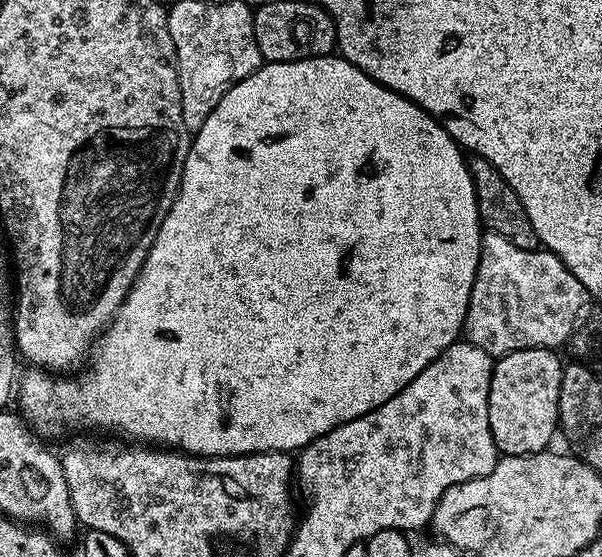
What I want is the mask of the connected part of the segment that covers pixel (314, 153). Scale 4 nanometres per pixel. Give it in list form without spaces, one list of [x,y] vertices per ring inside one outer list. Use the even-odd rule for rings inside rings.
[[[332,53],[332,54],[330,54],[330,55],[322,55],[322,56],[321,56],[321,57],[313,57],[313,58],[312,58],[312,59],[298,59],[298,60],[297,60],[297,61],[293,61],[293,62],[292,62],[292,63],[268,63],[268,62],[264,62],[264,63],[263,63],[263,64],[262,64],[262,65],[261,65],[261,66],[260,66],[260,67],[258,67],[258,68],[257,68],[257,69],[256,69],[256,71],[255,71],[255,72],[253,72],[253,74],[251,74],[251,75],[250,75],[250,76],[249,76],[249,77],[245,77],[245,78],[244,78],[244,79],[243,79],[243,80],[242,80],[242,81],[241,81],[241,82],[239,82],[239,83],[238,83],[238,84],[237,84],[237,85],[233,85],[233,89],[229,89],[229,93],[225,93],[225,97],[221,97],[221,101],[220,101],[220,102],[219,102],[219,104],[218,104],[218,105],[217,105],[217,109],[213,109],[213,113],[209,113],[209,117],[205,117],[205,125],[201,125],[201,129],[200,129],[200,130],[199,130],[199,131],[196,131],[196,132],[194,132],[194,135],[193,135],[193,138],[192,138],[192,141],[191,141],[191,148],[190,148],[190,149],[189,149],[189,157],[185,157],[185,169],[184,169],[184,170],[183,170],[183,176],[182,176],[182,177],[181,177],[181,185],[180,185],[180,186],[179,186],[179,192],[178,192],[178,193],[177,193],[177,197],[176,197],[176,198],[175,198],[175,200],[174,200],[174,201],[173,201],[173,205],[172,205],[172,206],[171,206],[171,208],[170,208],[170,209],[169,209],[169,213],[168,213],[168,214],[167,214],[167,216],[166,216],[166,217],[165,217],[165,221],[161,221],[161,229],[157,229],[157,237],[156,237],[156,238],[155,238],[155,240],[154,240],[154,241],[153,241],[153,245],[152,245],[152,246],[151,246],[151,248],[150,248],[150,249],[149,249],[149,253],[148,253],[148,254],[147,254],[147,256],[146,256],[146,257],[145,257],[145,265],[141,265],[141,269],[140,269],[140,270],[139,270],[139,276],[138,276],[138,277],[136,277],[136,278],[135,278],[135,281],[134,281],[134,283],[133,283],[133,285],[132,285],[132,286],[131,286],[131,292],[130,292],[130,293],[129,293],[129,294],[128,294],[128,295],[127,295],[127,296],[126,296],[126,297],[125,297],[125,301],[124,301],[124,302],[123,302],[123,304],[121,304],[121,305],[120,305],[120,306],[119,306],[119,311],[118,311],[118,313],[116,313],[116,315],[115,315],[115,316],[113,316],[113,318],[111,318],[111,324],[110,324],[110,325],[108,325],[108,326],[107,326],[107,329],[106,329],[106,331],[104,331],[104,332],[103,332],[103,334],[102,334],[102,335],[100,335],[100,336],[99,336],[99,338],[98,338],[98,339],[96,339],[96,340],[95,340],[95,342],[94,342],[94,344],[93,344],[93,350],[92,350],[92,351],[91,351],[91,352],[90,352],[90,355],[89,355],[89,364],[90,364],[90,363],[91,363],[91,368],[89,368],[89,369],[88,369],[88,371],[87,371],[87,372],[85,372],[85,373],[84,373],[84,375],[79,375],[79,376],[77,376],[77,377],[76,377],[76,379],[67,379],[67,378],[71,378],[71,377],[60,377],[60,376],[59,376],[59,375],[58,375],[58,374],[55,374],[55,373],[48,373],[48,372],[46,372],[46,371],[44,371],[44,370],[42,370],[42,369],[27,369],[27,370],[31,370],[31,371],[27,371],[27,372],[25,372],[25,373],[24,373],[24,375],[23,375],[23,372],[22,372],[22,375],[21,375],[21,378],[20,378],[20,379],[19,379],[19,380],[18,380],[18,383],[17,383],[17,403],[18,403],[18,399],[19,399],[19,407],[20,407],[20,409],[19,409],[19,408],[18,408],[18,410],[19,410],[19,411],[20,411],[20,412],[21,412],[21,415],[22,415],[22,418],[23,418],[23,419],[24,419],[24,420],[26,420],[26,422],[27,422],[27,423],[28,423],[28,424],[30,424],[30,426],[31,426],[31,427],[32,427],[32,428],[34,428],[34,430],[35,430],[35,431],[36,431],[36,432],[39,432],[39,433],[43,433],[43,430],[47,430],[47,431],[51,431],[51,430],[53,430],[53,429],[54,429],[54,427],[108,427],[108,429],[109,429],[109,430],[111,430],[111,431],[120,431],[120,433],[121,433],[121,434],[123,434],[123,435],[128,435],[128,437],[127,437],[127,436],[123,436],[123,437],[126,437],[126,438],[127,438],[127,439],[128,439],[128,440],[131,440],[131,441],[142,441],[142,442],[143,442],[143,443],[144,443],[144,444],[147,444],[147,445],[158,445],[158,446],[159,446],[159,447],[160,447],[160,448],[163,448],[163,449],[174,449],[174,450],[176,450],[176,451],[181,451],[181,452],[184,452],[184,453],[186,453],[186,454],[188,454],[188,455],[198,455],[198,456],[200,456],[200,457],[222,457],[222,456],[224,456],[224,455],[255,455],[255,454],[257,454],[257,452],[259,452],[259,451],[286,451],[286,452],[288,452],[288,453],[295,453],[295,452],[298,452],[298,451],[299,451],[299,450],[300,450],[300,449],[302,449],[302,448],[305,448],[305,447],[308,447],[308,446],[309,446],[309,445],[310,445],[310,444],[311,444],[311,443],[314,443],[314,442],[315,442],[315,440],[317,440],[317,439],[320,439],[320,437],[322,437],[322,435],[327,435],[327,434],[329,434],[329,433],[330,433],[330,431],[332,431],[332,430],[333,430],[333,429],[334,429],[334,427],[339,427],[339,426],[341,426],[341,424],[343,424],[343,423],[348,423],[348,422],[349,422],[349,421],[353,421],[353,420],[354,420],[354,419],[356,419],[356,418],[357,418],[357,417],[361,417],[361,416],[362,416],[362,415],[367,415],[367,414],[368,414],[368,413],[369,413],[369,412],[371,412],[371,411],[376,411],[376,410],[377,410],[377,408],[379,408],[379,407],[380,407],[380,406],[381,406],[381,405],[385,405],[385,401],[389,401],[389,400],[390,400],[390,399],[391,399],[391,398],[393,398],[393,397],[394,397],[394,395],[396,395],[396,393],[398,393],[398,391],[400,391],[400,390],[401,390],[401,389],[405,389],[405,385],[409,385],[409,381],[413,381],[413,377],[417,377],[417,373],[421,373],[421,369],[425,369],[425,365],[429,365],[429,364],[430,364],[430,363],[432,363],[432,361],[434,361],[434,360],[435,360],[435,358],[436,358],[436,357],[438,357],[438,356],[439,356],[439,354],[440,354],[440,353],[441,353],[441,352],[442,352],[442,351],[444,351],[444,350],[445,350],[445,349],[449,349],[449,345],[453,345],[453,344],[454,344],[454,343],[456,343],[456,341],[457,341],[457,340],[458,340],[458,339],[459,339],[459,338],[460,338],[460,336],[462,336],[462,335],[463,335],[463,334],[464,334],[464,331],[465,331],[465,324],[466,324],[466,322],[467,322],[467,310],[468,310],[468,309],[469,309],[469,297],[470,297],[470,296],[471,296],[471,294],[472,294],[472,293],[473,293],[473,281],[474,281],[474,280],[475,280],[475,274],[476,274],[476,273],[477,273],[477,265],[478,265],[478,264],[479,264],[479,258],[480,258],[480,257],[481,257],[481,241],[482,241],[482,240],[483,240],[483,236],[484,236],[484,234],[485,234],[485,228],[484,228],[484,226],[483,226],[483,224],[482,224],[482,222],[481,222],[481,220],[480,220],[480,217],[479,217],[479,206],[478,206],[478,205],[477,205],[477,193],[476,193],[476,192],[475,192],[475,186],[474,186],[474,185],[473,185],[473,177],[472,177],[472,176],[471,176],[471,170],[469,170],[469,168],[468,168],[468,167],[467,167],[467,159],[466,159],[466,158],[465,158],[465,152],[464,152],[464,150],[463,150],[463,148],[462,148],[462,147],[460,147],[460,146],[459,146],[459,144],[458,144],[458,143],[456,143],[456,142],[455,142],[455,139],[454,139],[454,138],[453,138],[453,137],[452,137],[452,136],[451,136],[451,134],[450,134],[450,133],[449,133],[449,132],[448,132],[448,131],[446,131],[446,130],[445,130],[445,129],[444,129],[444,128],[443,128],[443,127],[442,127],[442,125],[440,125],[440,123],[438,123],[438,121],[437,121],[437,120],[435,120],[435,118],[434,118],[434,117],[432,117],[432,115],[431,115],[431,114],[429,114],[429,112],[428,112],[428,111],[426,111],[426,110],[425,110],[425,109],[421,109],[421,108],[420,108],[420,107],[418,107],[418,106],[417,106],[417,104],[415,104],[415,103],[414,103],[414,102],[413,102],[413,101],[409,101],[409,100],[408,100],[408,99],[406,99],[406,98],[405,98],[405,96],[403,96],[403,95],[402,95],[402,94],[401,94],[401,93],[397,93],[397,92],[396,92],[396,91],[394,91],[394,90],[393,90],[393,89],[389,89],[389,88],[388,88],[388,87],[386,87],[386,86],[385,86],[385,85],[381,85],[381,84],[380,84],[380,83],[378,83],[378,81],[376,81],[376,80],[375,80],[375,79],[374,79],[374,78],[373,78],[373,77],[369,77],[369,76],[368,76],[368,75],[366,75],[366,73],[365,73],[365,72],[363,72],[363,70],[361,70],[361,69],[360,69],[360,67],[358,67],[358,66],[357,66],[357,65],[353,65],[353,64],[352,64],[352,63],[350,63],[350,62],[349,62],[349,60],[347,60],[347,59],[344,59],[344,58],[342,58],[342,57],[340,57],[340,56],[339,56],[339,55],[338,55],[338,54],[335,54],[335,53]]]

